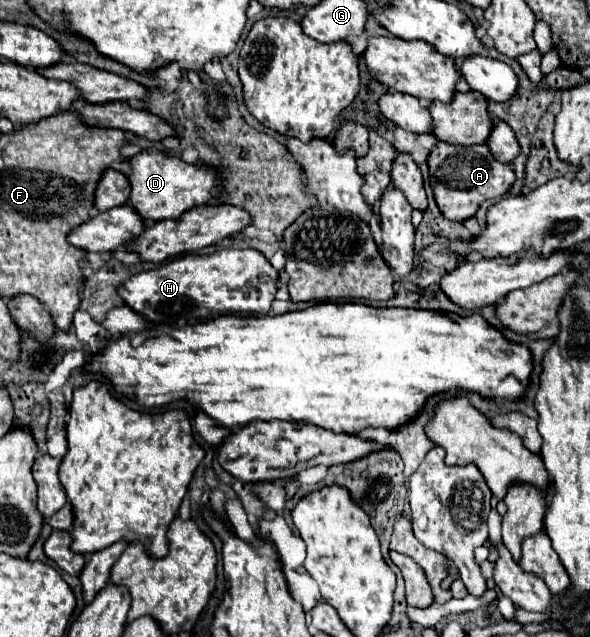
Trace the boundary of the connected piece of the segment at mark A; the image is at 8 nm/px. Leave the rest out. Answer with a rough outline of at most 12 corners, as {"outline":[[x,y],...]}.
{"outline":[[496,119],[488,145],[438,143],[428,157],[438,209],[450,221],[500,199],[520,145]]}

